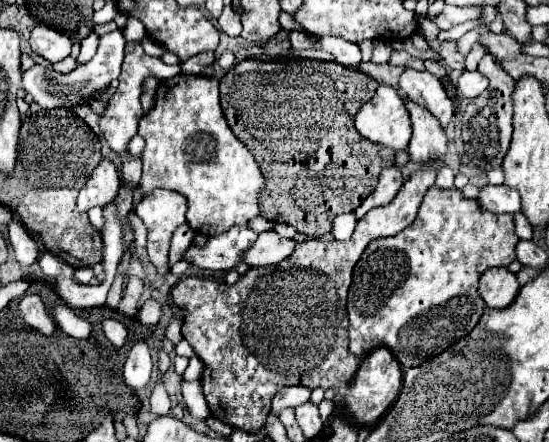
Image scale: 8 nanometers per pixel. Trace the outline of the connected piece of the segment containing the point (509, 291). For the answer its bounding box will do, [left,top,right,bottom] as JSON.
[479,268,519,308]

